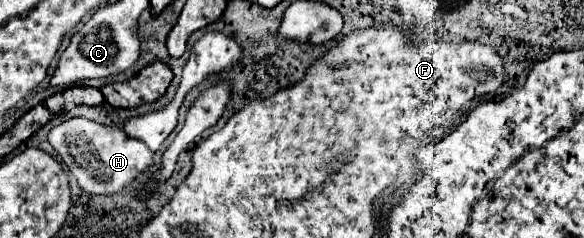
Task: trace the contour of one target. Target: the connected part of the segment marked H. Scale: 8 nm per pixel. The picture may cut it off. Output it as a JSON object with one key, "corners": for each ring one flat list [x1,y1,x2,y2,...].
{"corners":[[70,118,54,126,48,134,48,142,62,158,62,164,72,172,78,188,90,196,108,196,122,192,140,172,152,166,152,152,134,138,128,138,124,130,102,126,86,118]]}

